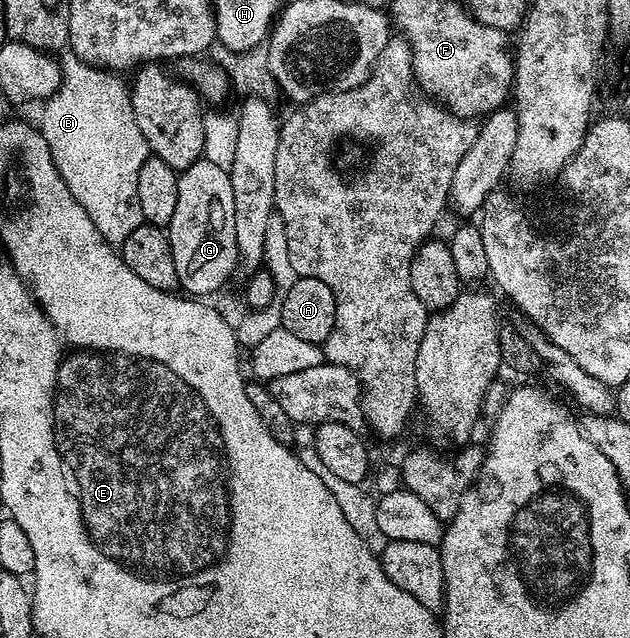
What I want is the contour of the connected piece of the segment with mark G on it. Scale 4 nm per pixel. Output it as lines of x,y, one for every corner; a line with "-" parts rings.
200,160
192,164
188,169
181,171
178,176
178,191
176,192
176,212
172,212
172,220
168,227
170,243
172,244
172,260
176,260
176,276
178,277
179,287
190,296
206,296
202,294
214,294
233,274
236,274
238,265
238,245
236,244
236,204
232,204
232,184
230,183
229,173
221,170
215,164
205,160

